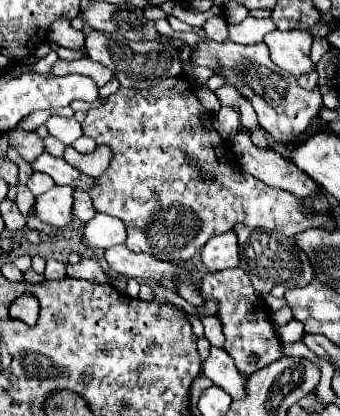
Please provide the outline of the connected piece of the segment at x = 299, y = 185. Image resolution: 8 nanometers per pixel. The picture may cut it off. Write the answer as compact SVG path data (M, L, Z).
M248 132L236 134L232 140L232 152L240 158L240 168L268 186L282 188L298 198L306 198L318 192L316 182L296 168L288 158L272 148L258 148L252 144Z

